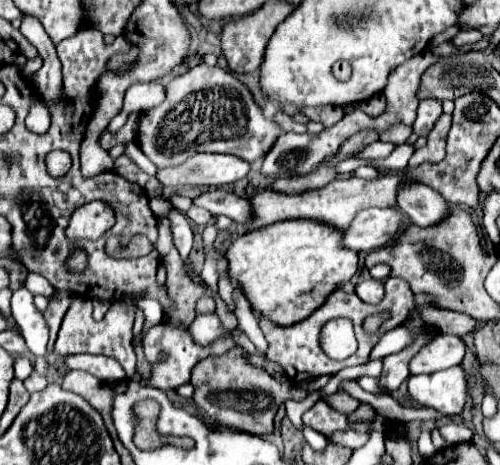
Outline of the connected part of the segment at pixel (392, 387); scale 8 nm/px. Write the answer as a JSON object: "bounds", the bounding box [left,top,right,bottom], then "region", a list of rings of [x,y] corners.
{"bounds":[378,329,436,393],"region":[[[436,329],[434,331],[422,331],[420,333],[420,337],[410,345],[410,347],[406,347],[404,351],[400,351],[400,353],[394,353],[394,355],[388,355],[388,357],[384,357],[382,359],[382,375],[378,377],[378,385],[386,391],[386,393],[392,393],[392,391],[396,391],[398,387],[400,387],[400,383],[402,381],[406,381],[406,377],[410,375],[410,371],[408,371],[408,361],[416,355],[416,351],[422,347],[422,345],[426,345],[432,337],[436,337]]]}

